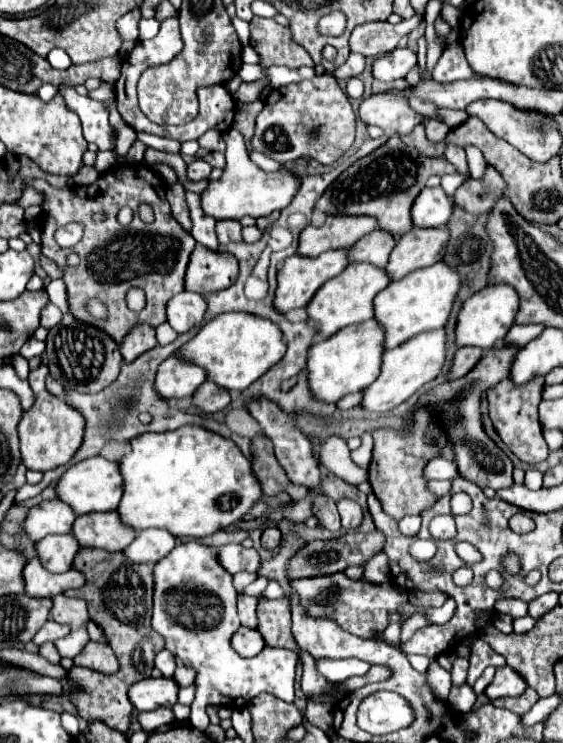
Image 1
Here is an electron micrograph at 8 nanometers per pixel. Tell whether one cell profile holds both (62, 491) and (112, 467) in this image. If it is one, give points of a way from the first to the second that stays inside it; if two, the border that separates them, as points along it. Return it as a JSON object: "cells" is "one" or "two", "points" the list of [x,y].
{"cells":"one","points":[[83,476]]}

